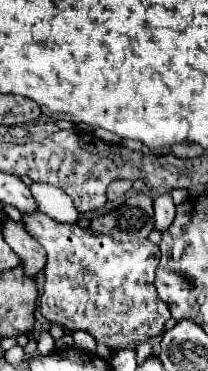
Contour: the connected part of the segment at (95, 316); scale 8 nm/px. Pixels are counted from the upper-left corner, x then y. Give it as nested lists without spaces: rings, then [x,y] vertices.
[[[44,213],[24,217],[24,227],[48,253],[48,263],[44,267],[46,283],[40,297],[40,311],[50,323],[58,323],[68,331],[88,331],[98,343],[104,343],[110,351],[136,349],[138,345],[162,335],[164,323],[170,319],[170,311],[168,305],[158,297],[154,287],[160,249],[152,241],[144,239],[120,243],[112,237],[92,233],[90,229],[82,229],[78,225],[52,221]]]

